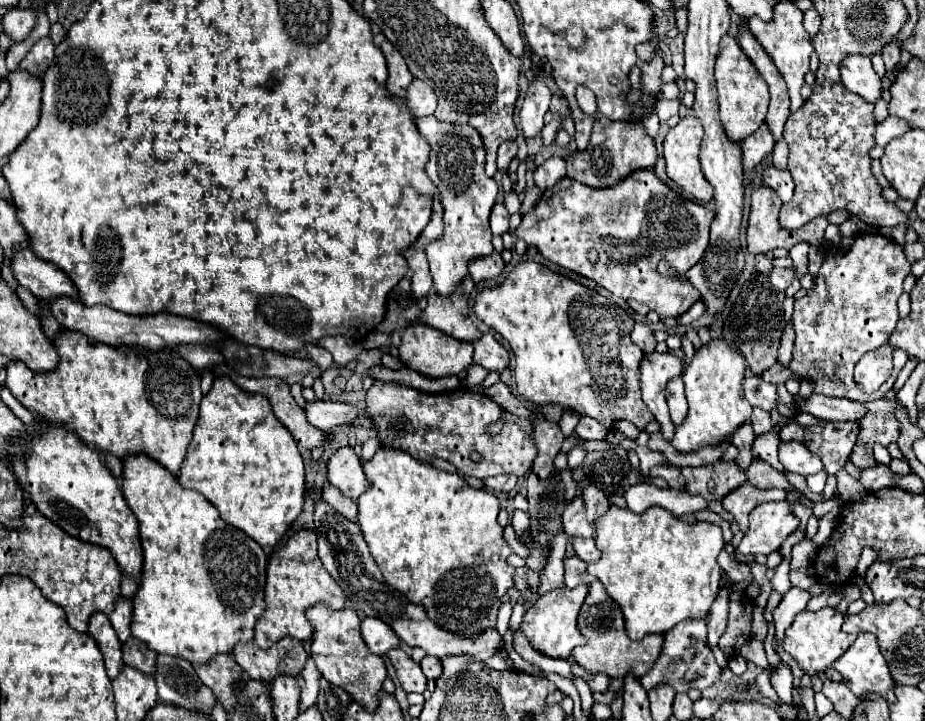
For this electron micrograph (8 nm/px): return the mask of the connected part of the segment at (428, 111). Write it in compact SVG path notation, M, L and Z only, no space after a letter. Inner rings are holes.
M413 79L411 85L407 87L407 105L415 117L433 115L433 111L437 107L437 97L425 81Z

